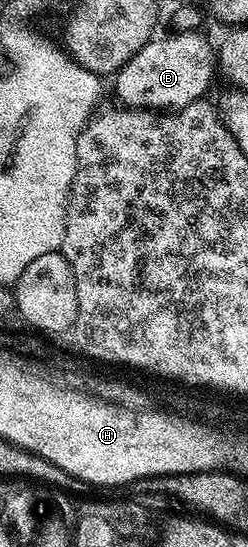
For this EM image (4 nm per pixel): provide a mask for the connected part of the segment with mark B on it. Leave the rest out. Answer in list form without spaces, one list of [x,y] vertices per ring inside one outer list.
[[[176,32],[149,39],[112,79],[122,107],[150,112],[173,112],[206,97],[215,74],[215,51],[199,32]]]

